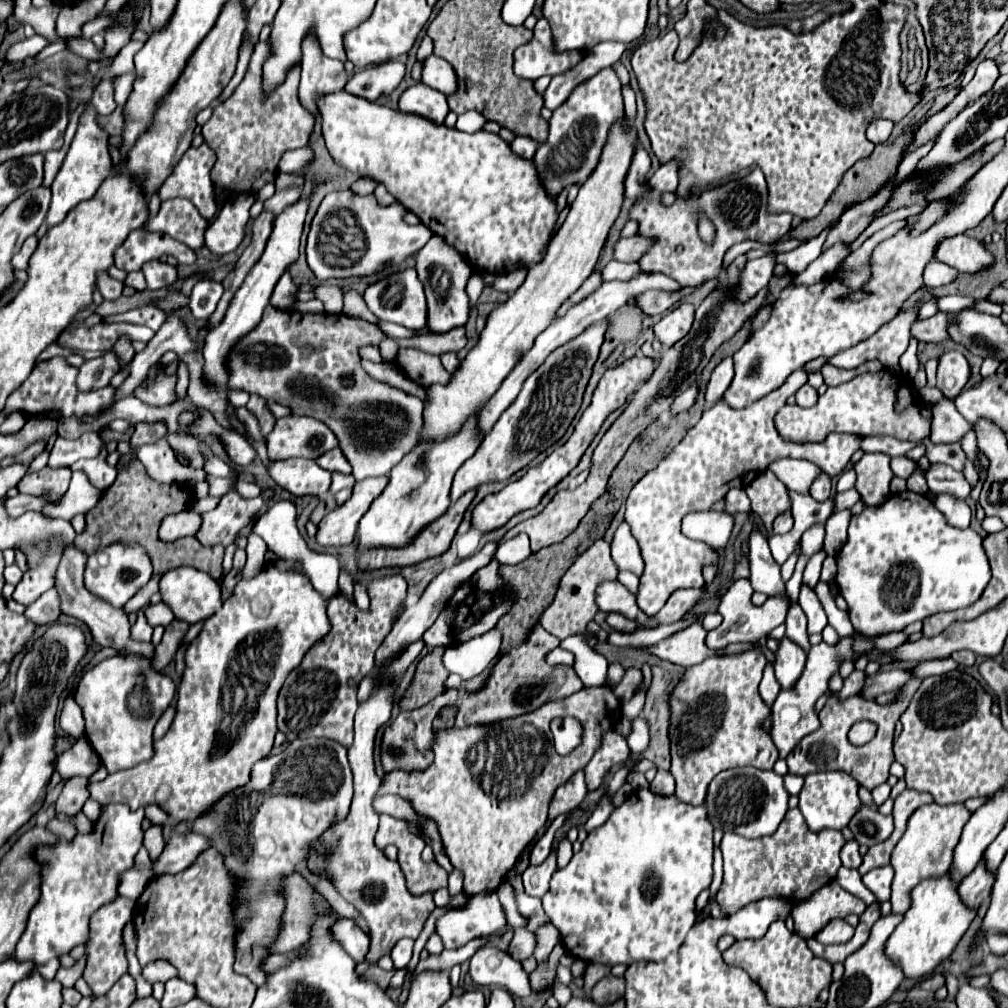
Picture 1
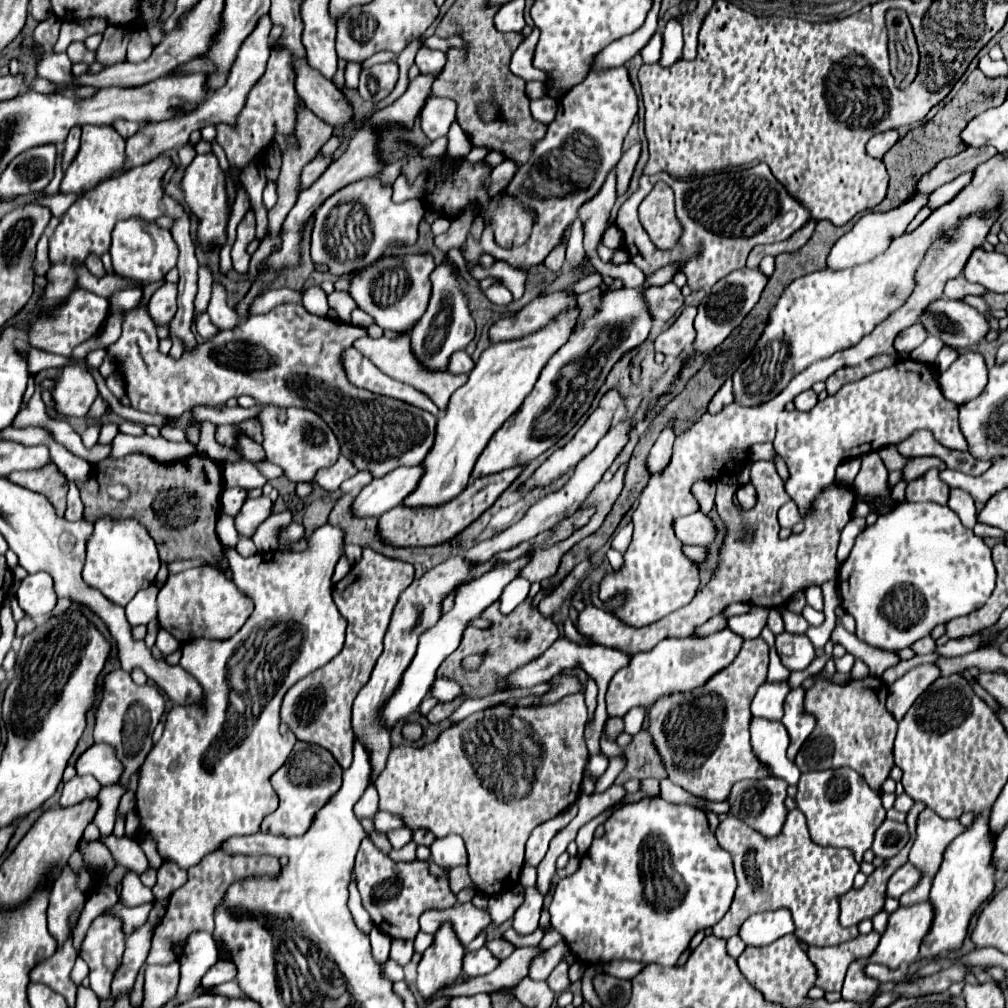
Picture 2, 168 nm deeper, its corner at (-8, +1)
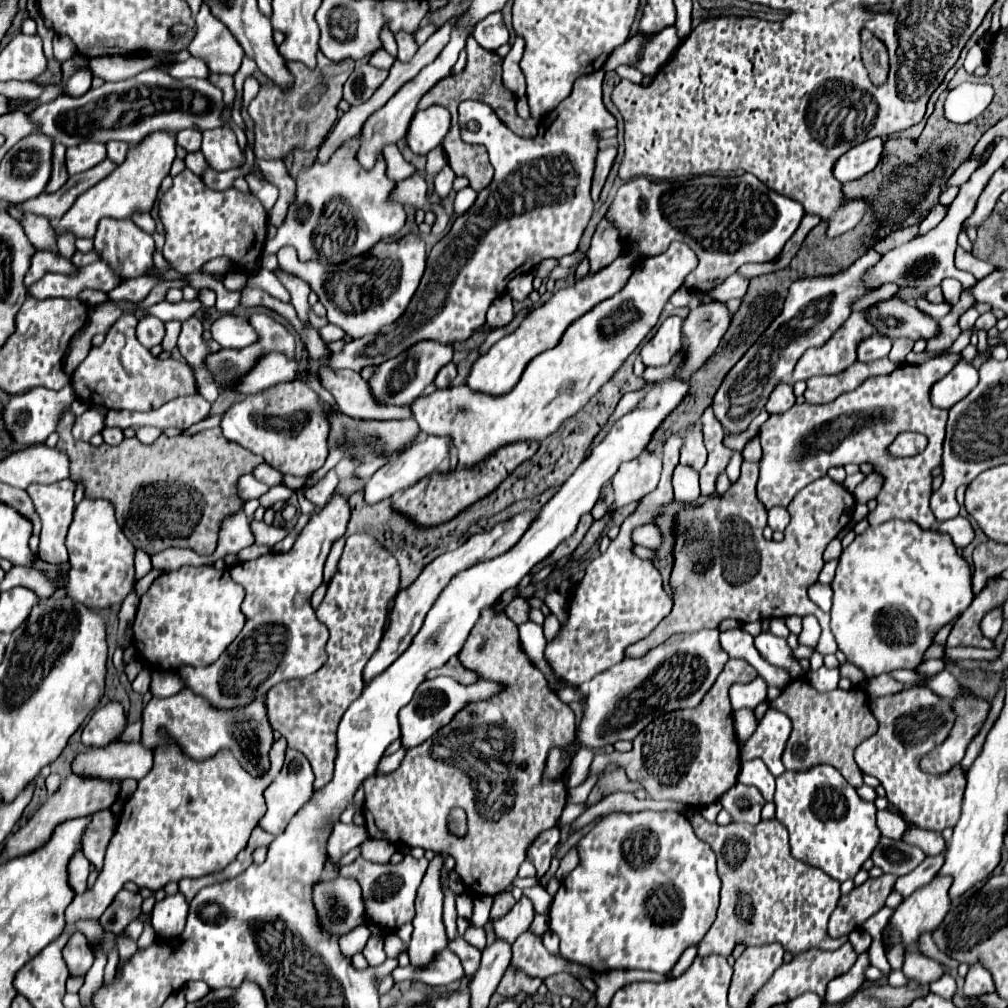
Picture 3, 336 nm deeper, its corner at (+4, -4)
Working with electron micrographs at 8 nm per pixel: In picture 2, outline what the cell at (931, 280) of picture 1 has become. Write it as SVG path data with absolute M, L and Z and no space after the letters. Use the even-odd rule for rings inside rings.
M957 276L955 280L949 280L945 284L945 296L947 298L955 298L955 300L963 300L965 296L983 296L987 290L979 284L971 284L965 276Z

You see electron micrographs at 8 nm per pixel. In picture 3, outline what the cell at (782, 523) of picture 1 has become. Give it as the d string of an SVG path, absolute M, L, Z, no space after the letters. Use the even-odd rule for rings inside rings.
M773 507L769 509L769 527L773 531L785 531L789 523L789 513L785 507Z

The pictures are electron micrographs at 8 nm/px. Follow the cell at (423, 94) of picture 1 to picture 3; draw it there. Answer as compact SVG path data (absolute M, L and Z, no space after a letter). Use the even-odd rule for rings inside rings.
M431 105L417 111L407 131L407 145L413 149L413 153L427 155L431 149L441 145L445 133L449 131L449 123L451 115L441 105Z

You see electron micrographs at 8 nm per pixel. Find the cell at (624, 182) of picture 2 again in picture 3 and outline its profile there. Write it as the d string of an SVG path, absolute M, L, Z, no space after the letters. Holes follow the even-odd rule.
M609 147L609 149L601 149L599 155L597 155L597 165L595 165L595 177L593 177L593 189L591 189L591 195L593 195L593 201L599 199L599 193L605 185L605 179L613 167L613 161L617 157L617 147Z

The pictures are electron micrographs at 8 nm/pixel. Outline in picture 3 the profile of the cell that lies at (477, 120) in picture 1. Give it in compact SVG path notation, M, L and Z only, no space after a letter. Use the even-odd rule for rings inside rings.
M389 145L383 149L383 157L387 161L387 177L391 177L395 183L413 175L415 167L403 159L403 155L399 153L397 145Z

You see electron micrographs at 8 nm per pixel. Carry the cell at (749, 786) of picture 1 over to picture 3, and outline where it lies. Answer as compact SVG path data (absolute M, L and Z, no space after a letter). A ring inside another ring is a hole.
M737 783L719 801L737 823L757 825L761 821L761 809L765 805L765 799L757 787Z

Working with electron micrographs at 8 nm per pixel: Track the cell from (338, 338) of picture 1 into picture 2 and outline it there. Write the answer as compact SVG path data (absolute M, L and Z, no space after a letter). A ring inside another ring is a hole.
M279 304L267 314L249 316L247 324L243 324L243 328L235 328L235 332L219 332L205 344L187 350L179 360L173 360L171 356L159 352L159 338L155 332L151 332L151 328L155 328L155 324L151 324L151 316L145 308L131 310L123 318L121 338L107 348L107 354L117 364L117 372L123 378L125 394L135 410L179 418L191 406L225 404L229 398L239 398L243 394L255 398L257 404L311 408L315 414L323 416L323 420L333 428L341 444L341 454L349 458L357 466L357 470L369 470L375 478L385 476L387 472L403 464L421 464L427 452L433 448L437 424L437 418L433 414L411 408L409 404L399 404L399 400L371 396L371 392L363 392L363 388L351 388L351 384L347 384L339 354L343 352L343 348L349 348L359 336L367 336L367 332L359 326L345 326L329 318L313 316L303 308L303 304Z

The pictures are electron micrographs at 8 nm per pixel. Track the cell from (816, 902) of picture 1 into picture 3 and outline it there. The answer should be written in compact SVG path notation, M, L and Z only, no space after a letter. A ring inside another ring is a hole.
M883 873L877 879L867 879L849 895L841 896L837 909L829 919L829 935L847 935L853 929L859 929L863 921L885 905L887 895L893 891L895 879L897 877L893 873Z

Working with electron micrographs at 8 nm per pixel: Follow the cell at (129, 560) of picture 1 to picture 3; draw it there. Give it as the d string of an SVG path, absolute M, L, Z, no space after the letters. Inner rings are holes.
M83 499L75 513L73 523L67 533L67 551L69 551L69 581L67 597L83 603L89 609L107 609L123 599L135 587L135 547L125 537L123 529L115 521L113 505L105 499Z

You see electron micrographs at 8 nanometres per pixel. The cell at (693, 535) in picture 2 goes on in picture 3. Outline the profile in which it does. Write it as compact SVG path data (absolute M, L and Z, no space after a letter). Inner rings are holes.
M643 525L633 531L633 541L649 549L659 549L663 545L663 535L657 525Z

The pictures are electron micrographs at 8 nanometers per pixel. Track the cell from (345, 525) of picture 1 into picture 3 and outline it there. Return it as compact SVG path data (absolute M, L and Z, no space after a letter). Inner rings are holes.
M429 435L425 441L413 445L411 449L403 451L395 461L385 463L367 483L365 483L365 501L367 505L375 505L383 499L393 497L395 493L401 493L403 489L409 489L411 485L415 485L415 481L419 481L419 477L427 477L427 473L435 471L437 467L441 467L441 463L447 461L449 457L449 443L451 437L435 437Z

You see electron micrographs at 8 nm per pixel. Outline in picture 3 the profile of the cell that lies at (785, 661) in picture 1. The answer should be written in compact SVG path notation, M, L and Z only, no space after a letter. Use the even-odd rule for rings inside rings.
M761 633L755 637L755 647L765 661L785 669L791 675L791 679L805 675L799 661L793 655L793 649L787 645L787 639L775 637L773 633Z

